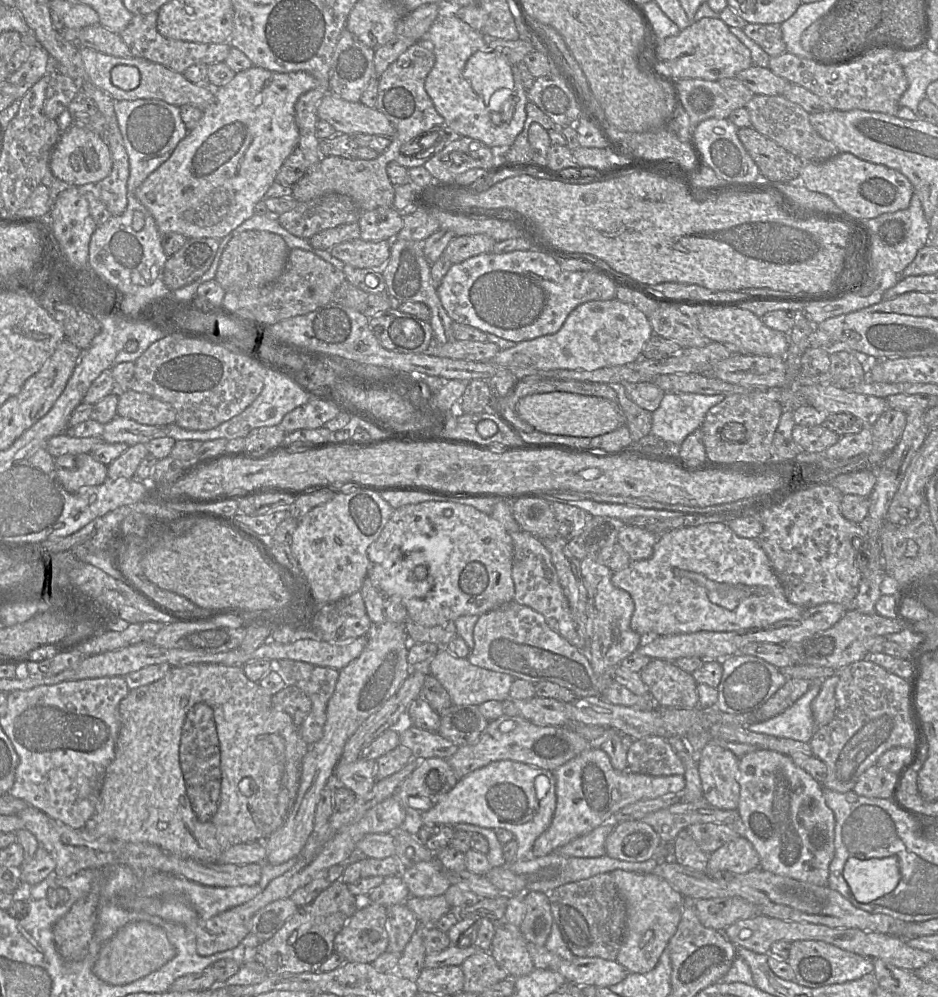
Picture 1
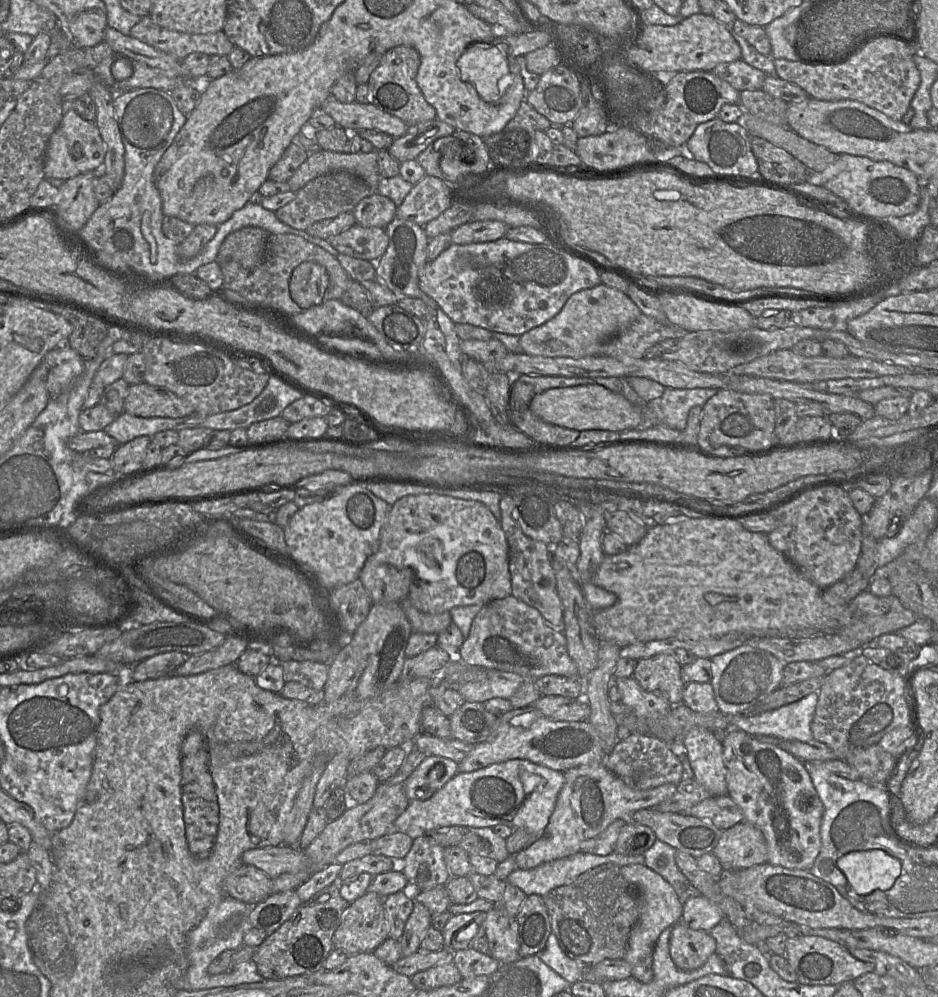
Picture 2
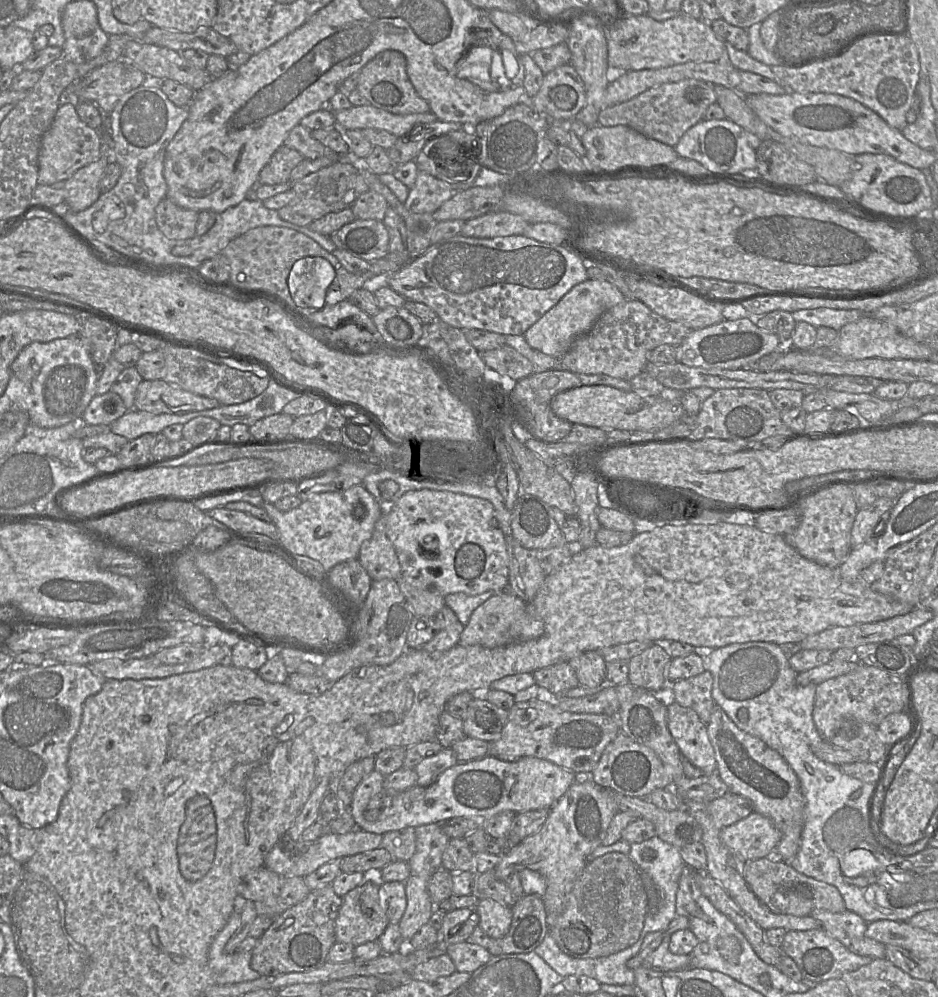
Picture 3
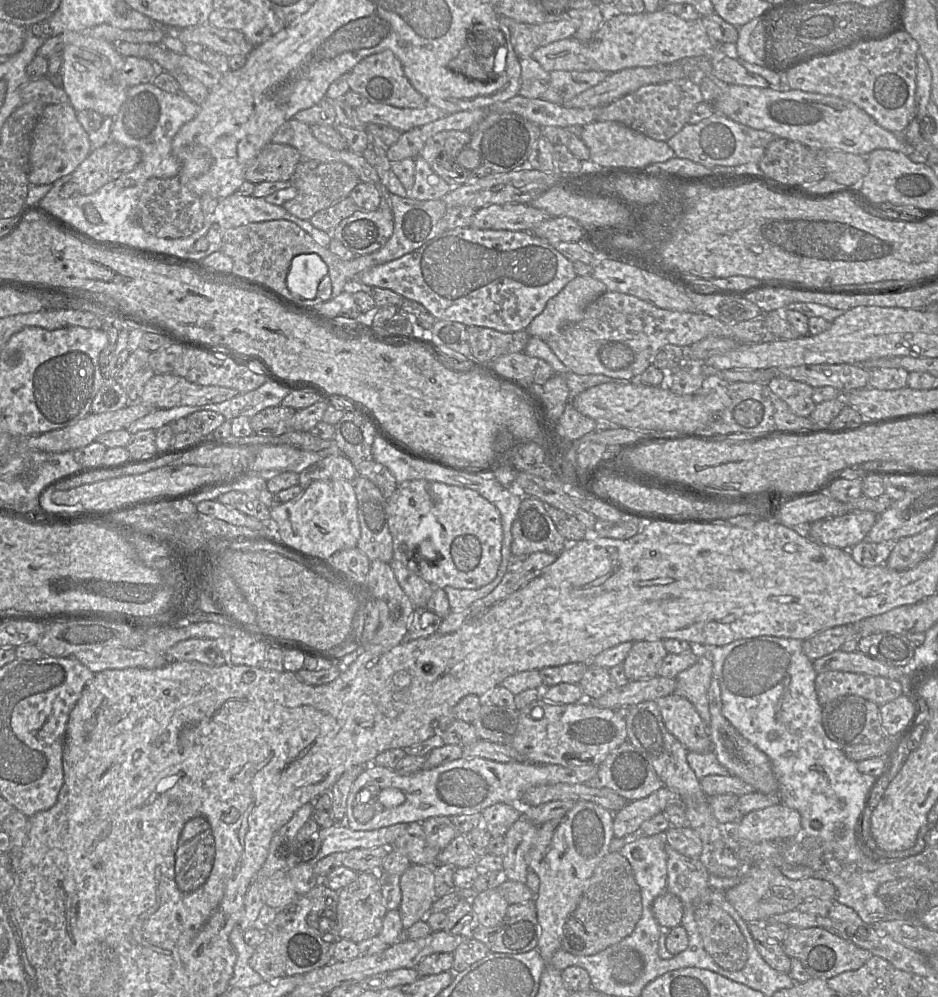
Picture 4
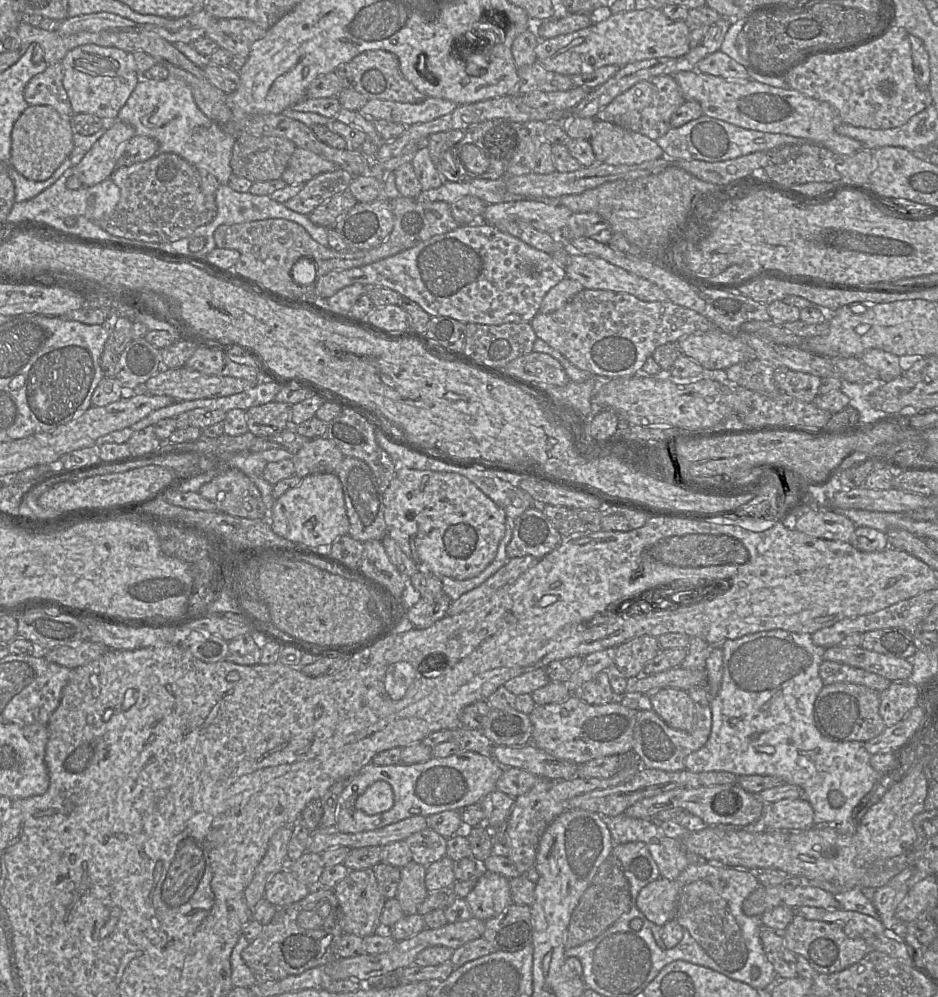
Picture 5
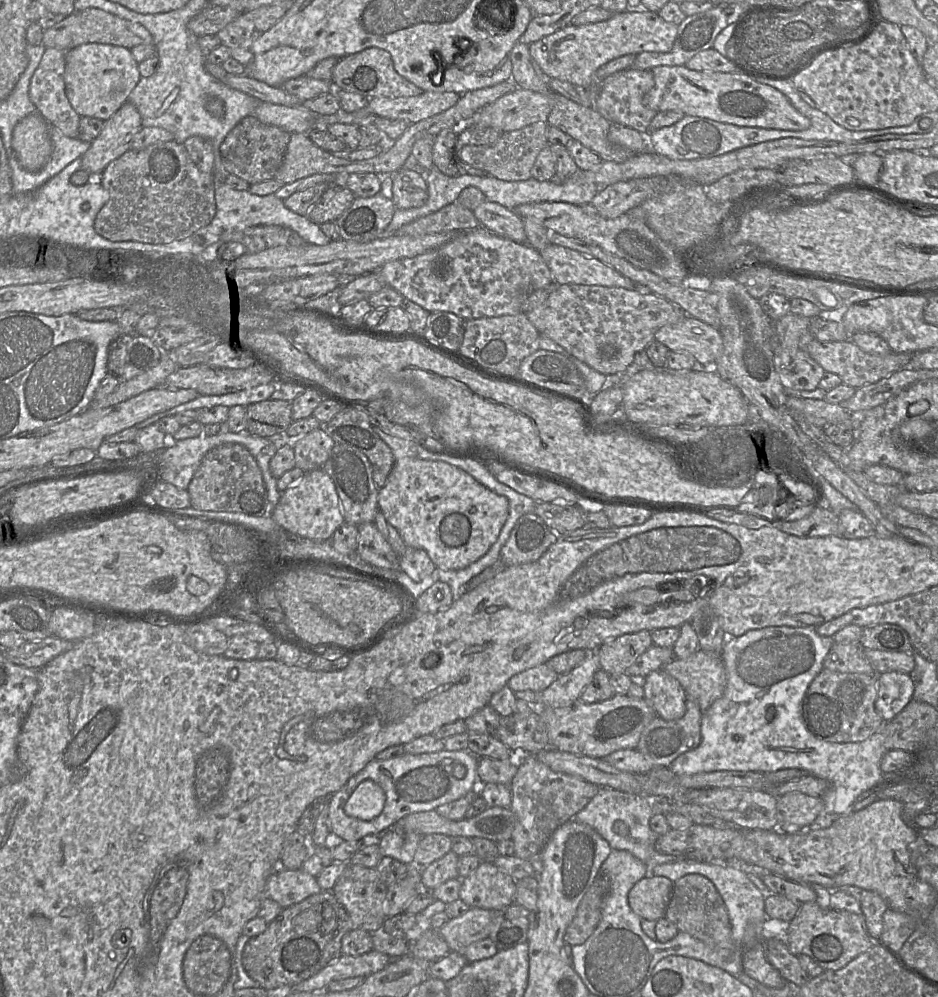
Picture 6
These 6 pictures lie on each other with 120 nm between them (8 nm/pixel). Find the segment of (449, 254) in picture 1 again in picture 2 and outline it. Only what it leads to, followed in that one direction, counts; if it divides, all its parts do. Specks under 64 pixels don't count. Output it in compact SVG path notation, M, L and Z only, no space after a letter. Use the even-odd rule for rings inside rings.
M479 220L464 223L451 231L453 244L470 244L495 241L502 237L509 227L498 220Z

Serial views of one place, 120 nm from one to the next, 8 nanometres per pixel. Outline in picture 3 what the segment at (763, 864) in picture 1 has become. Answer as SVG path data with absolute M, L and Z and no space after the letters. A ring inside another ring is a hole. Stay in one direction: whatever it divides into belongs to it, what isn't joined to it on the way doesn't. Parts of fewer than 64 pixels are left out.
M716 703L707 724L707 733L715 752L717 774L730 793L749 799L754 811L769 818L780 830L781 840L775 855L789 863L799 851L804 825L805 799L797 775L776 750L738 728Z

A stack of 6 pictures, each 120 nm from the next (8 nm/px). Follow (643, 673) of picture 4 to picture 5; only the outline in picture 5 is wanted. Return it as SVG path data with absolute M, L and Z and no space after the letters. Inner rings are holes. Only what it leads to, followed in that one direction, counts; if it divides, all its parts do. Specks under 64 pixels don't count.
M643 635L618 645L613 667L625 678L634 680L642 675L645 665L660 651L658 639Z

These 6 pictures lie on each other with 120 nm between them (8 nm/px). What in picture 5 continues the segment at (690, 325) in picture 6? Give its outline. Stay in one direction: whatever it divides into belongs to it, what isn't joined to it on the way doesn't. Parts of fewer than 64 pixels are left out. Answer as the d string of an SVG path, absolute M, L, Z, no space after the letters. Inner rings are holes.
M710 330L704 333L694 333L686 336L685 338L680 339L678 342L668 342L668 343L677 343L680 349L680 354L688 356L689 358L699 363L703 368L709 370L714 369L726 370L728 367L734 364L748 362L756 358L753 349L748 344L746 344L742 339L740 339L736 335L725 333L722 330Z

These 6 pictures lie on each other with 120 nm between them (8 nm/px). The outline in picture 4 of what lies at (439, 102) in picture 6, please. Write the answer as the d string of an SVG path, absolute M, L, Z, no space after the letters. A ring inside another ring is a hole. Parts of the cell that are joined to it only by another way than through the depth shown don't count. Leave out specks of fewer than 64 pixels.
M367 102L355 108L358 119L365 124L380 124L407 132L418 126L441 119L447 113L437 106L426 104L423 108L397 108Z

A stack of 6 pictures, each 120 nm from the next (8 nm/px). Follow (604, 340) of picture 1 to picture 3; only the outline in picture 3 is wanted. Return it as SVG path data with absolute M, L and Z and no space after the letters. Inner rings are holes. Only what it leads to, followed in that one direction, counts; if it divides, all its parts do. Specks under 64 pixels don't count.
M588 278L573 286L556 305L526 330L524 337L532 348L559 359L576 338L593 327L605 311L625 300L622 292L607 280Z

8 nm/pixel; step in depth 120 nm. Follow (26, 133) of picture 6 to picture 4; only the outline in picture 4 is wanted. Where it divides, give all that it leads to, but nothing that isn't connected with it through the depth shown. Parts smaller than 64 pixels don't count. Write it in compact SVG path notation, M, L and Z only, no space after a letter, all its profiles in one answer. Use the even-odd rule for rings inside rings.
M70 103L46 105L31 135L28 180L32 185L52 184L59 178L72 174L89 154L88 132L78 122L76 111Z

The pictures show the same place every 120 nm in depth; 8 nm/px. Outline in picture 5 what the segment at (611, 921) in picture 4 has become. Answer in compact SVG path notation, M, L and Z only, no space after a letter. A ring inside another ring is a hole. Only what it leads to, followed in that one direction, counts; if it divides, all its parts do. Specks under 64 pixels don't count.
M611 855L600 865L597 874L572 913L564 941L566 949L593 940L612 926L624 913L627 913L630 907L629 882L624 874L622 863Z

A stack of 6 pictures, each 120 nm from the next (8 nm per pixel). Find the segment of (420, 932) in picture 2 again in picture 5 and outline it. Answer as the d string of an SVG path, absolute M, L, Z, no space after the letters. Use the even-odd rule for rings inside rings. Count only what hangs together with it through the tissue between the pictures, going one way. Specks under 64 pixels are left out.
M412 860L400 870L395 898L400 903L404 915L416 914L418 906L428 894L425 886L425 871L426 866Z

